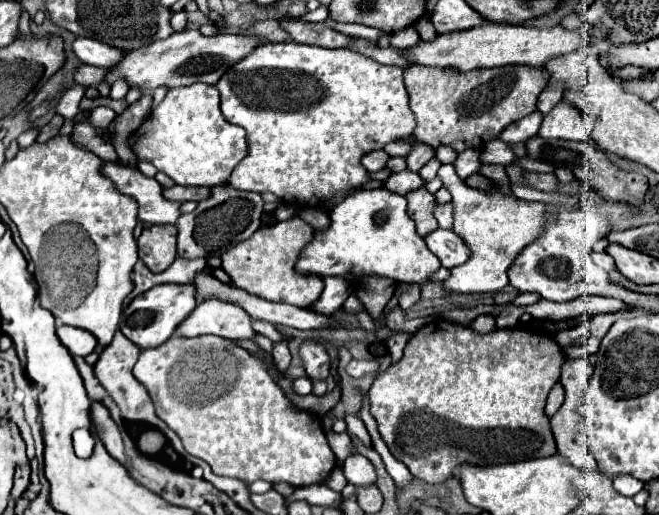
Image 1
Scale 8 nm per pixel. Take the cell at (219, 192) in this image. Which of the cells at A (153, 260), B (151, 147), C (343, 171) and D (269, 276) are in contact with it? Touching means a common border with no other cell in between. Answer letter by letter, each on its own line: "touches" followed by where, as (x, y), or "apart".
A: touches (176, 240)
B: touches (220, 184)
C: touches (242, 189)
D: touches (241, 240)

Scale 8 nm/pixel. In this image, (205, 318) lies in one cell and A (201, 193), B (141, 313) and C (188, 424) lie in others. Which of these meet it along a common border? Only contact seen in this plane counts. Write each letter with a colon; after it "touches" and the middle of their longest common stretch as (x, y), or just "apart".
A: apart
B: touches (185, 318)
C: touches (204, 335)

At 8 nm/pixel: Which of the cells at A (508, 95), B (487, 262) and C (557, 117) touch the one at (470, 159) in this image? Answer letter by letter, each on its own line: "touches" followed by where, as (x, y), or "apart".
A: touches (470, 148)
B: touches (457, 173)
C: apart

